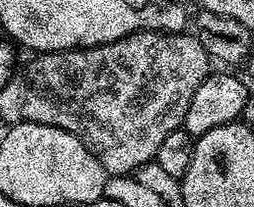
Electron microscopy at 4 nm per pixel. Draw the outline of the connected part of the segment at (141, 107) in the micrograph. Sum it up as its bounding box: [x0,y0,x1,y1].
[23,29,211,176]

